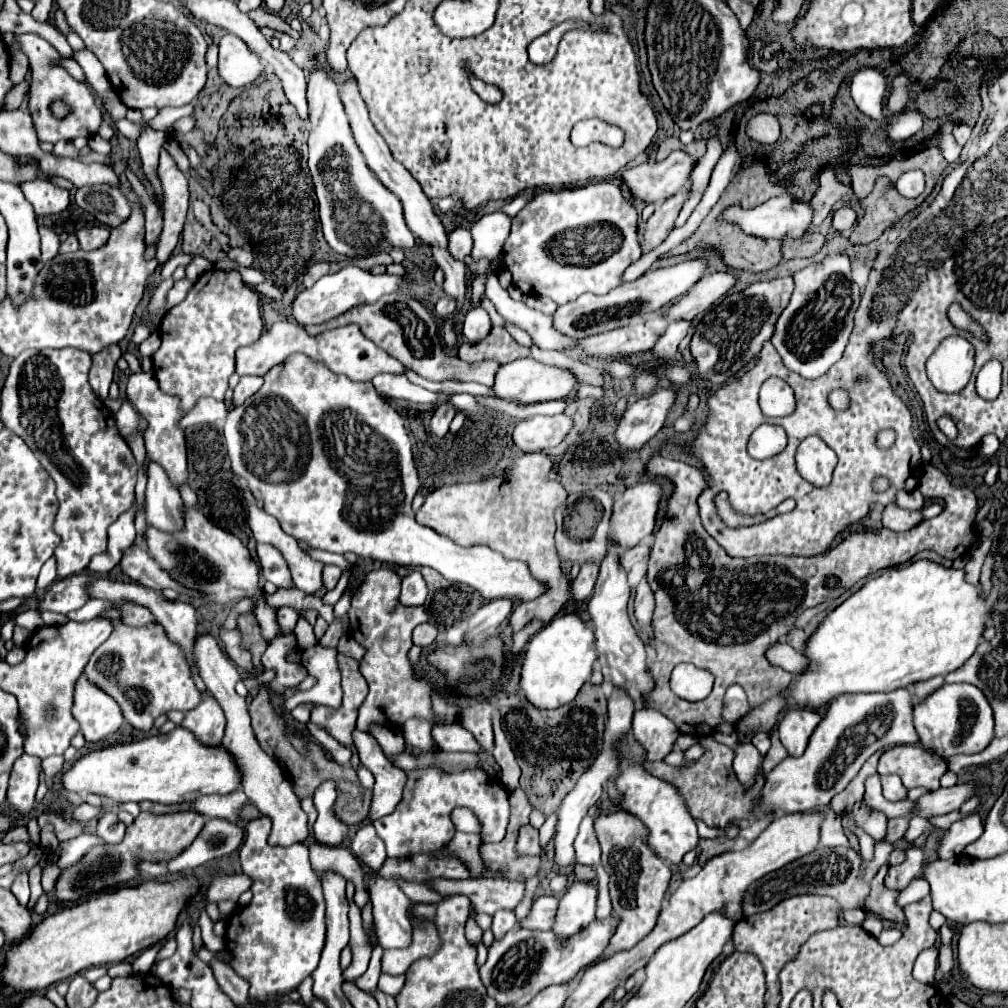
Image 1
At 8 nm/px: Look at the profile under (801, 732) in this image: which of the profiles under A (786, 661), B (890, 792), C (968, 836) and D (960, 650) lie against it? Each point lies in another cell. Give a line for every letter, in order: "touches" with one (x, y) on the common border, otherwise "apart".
A: apart
B: apart
C: apart
D: touches (804, 706)

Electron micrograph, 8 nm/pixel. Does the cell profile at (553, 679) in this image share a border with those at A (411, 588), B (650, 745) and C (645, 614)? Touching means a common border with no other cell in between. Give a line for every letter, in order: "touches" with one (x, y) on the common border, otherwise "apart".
A: apart
B: apart
C: apart

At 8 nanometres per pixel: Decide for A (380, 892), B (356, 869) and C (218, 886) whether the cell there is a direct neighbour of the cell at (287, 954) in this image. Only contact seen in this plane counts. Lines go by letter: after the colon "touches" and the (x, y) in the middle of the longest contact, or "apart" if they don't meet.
A: apart
B: touches (309, 857)
C: touches (249, 879)

